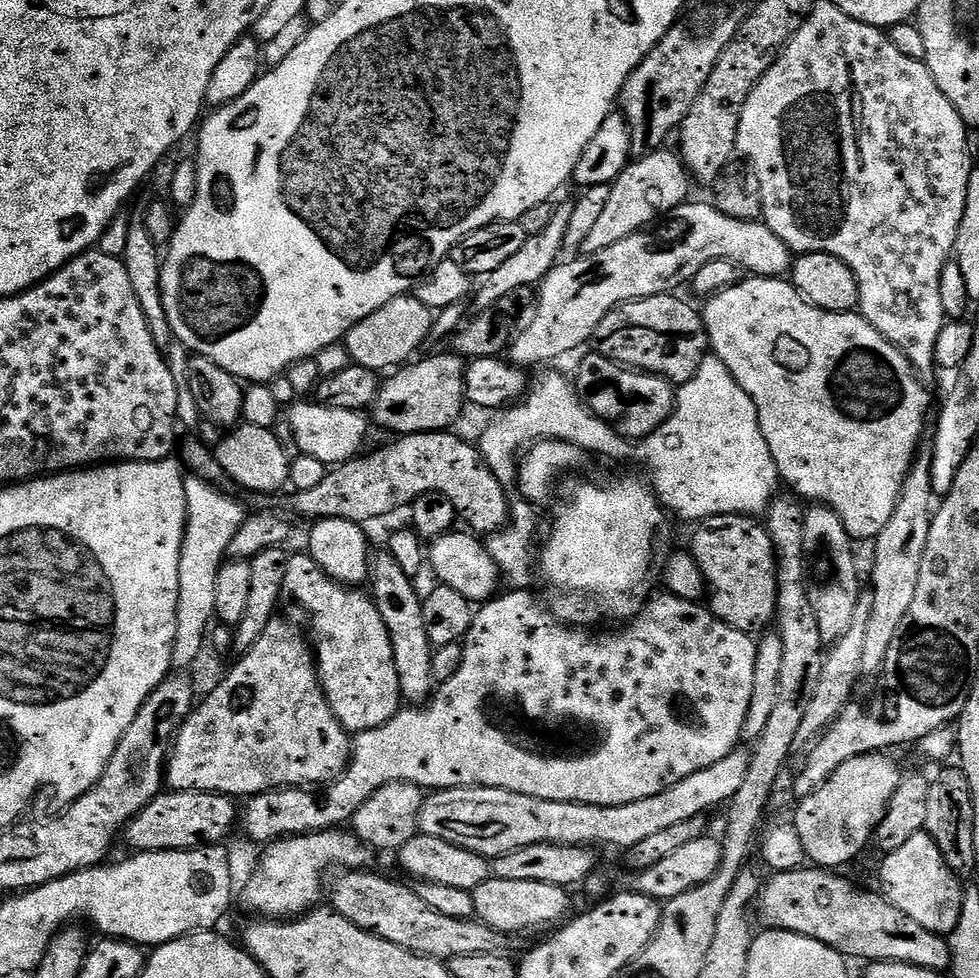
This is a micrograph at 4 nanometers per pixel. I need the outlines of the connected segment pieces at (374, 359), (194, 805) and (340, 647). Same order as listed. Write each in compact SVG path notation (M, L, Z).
M415 294L395 296L386 302L386 306L382 306L382 310L374 310L370 318L362 318L358 326L349 330L342 343L348 349L351 363L366 366L377 374L383 373L383 368L396 370L409 363L421 351L430 334L433 319L433 309L418 302Z
M161 791L149 802L142 811L123 829L122 836L128 839L128 844L136 852L181 852L187 848L207 848L219 845L232 832L232 827L238 824L238 804L230 796L217 792L174 792Z
M301 554L289 555L284 579L284 596L294 603L301 604L308 611L308 620L312 623L310 640L314 645L316 671L320 674L320 687L328 700L330 710L338 718L338 722L349 734L374 730L390 718L394 718L402 708L402 697L398 686L398 670L394 670L394 650L390 646L390 634L386 630L386 622L382 622L382 614L378 614L376 604L371 595L364 596L352 586L334 582L314 562L311 556Z

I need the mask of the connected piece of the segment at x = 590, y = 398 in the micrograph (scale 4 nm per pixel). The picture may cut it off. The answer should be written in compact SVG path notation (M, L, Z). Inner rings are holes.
M595 350L589 352L589 356L582 357L576 368L574 383L580 399L594 415L602 418L602 422L606 422L619 436L633 442L645 439L655 428L667 422L676 406L677 389L672 381L653 372L615 364Z

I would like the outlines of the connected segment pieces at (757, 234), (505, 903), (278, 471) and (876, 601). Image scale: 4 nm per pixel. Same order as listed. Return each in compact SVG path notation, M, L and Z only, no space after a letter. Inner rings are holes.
M685 202L670 213L671 219L676 219L661 236L647 236L647 231L641 230L634 236L622 238L622 242L614 242L614 246L606 246L606 250L598 250L587 254L580 254L577 260L561 262L550 270L546 279L541 280L538 291L534 296L536 313L532 321L521 327L515 333L514 339L506 353L507 359L515 367L531 370L535 364L544 364L547 360L556 360L575 348L580 348L584 343L591 341L598 330L598 322L606 318L618 305L629 300L641 300L651 296L662 296L675 293L680 288L691 282L698 270L706 266L706 262L715 260L729 260L739 264L745 273L752 276L771 276L780 278L791 269L794 263L792 249L770 230L768 225L760 220L739 220L722 214L715 204L692 204Z
M489 878L471 894L474 898L475 919L481 924L490 926L496 932L505 934L540 932L548 927L551 929L569 915L568 907L572 904L571 898L568 897L569 889L559 888L556 884L546 882L506 882Z
M241 423L227 434L229 436L221 438L220 445L215 445L214 453L219 466L232 484L234 482L238 487L245 488L249 494L280 494L289 487L288 475L292 460L273 429Z
M924 450L924 453L921 451L912 461L901 486L894 512L890 514L890 522L882 526L882 530L871 545L871 548L873 547L872 589L870 589L872 605L870 622L866 622L860 667L865 677L875 677L884 667L886 650L890 650L890 642L894 642L894 634L898 634L898 626L902 626L902 618L906 618L906 610L910 610L914 599L918 586L918 566L922 566L922 553L926 551L926 538L930 538L930 522L934 511L931 465L932 454L928 450Z

